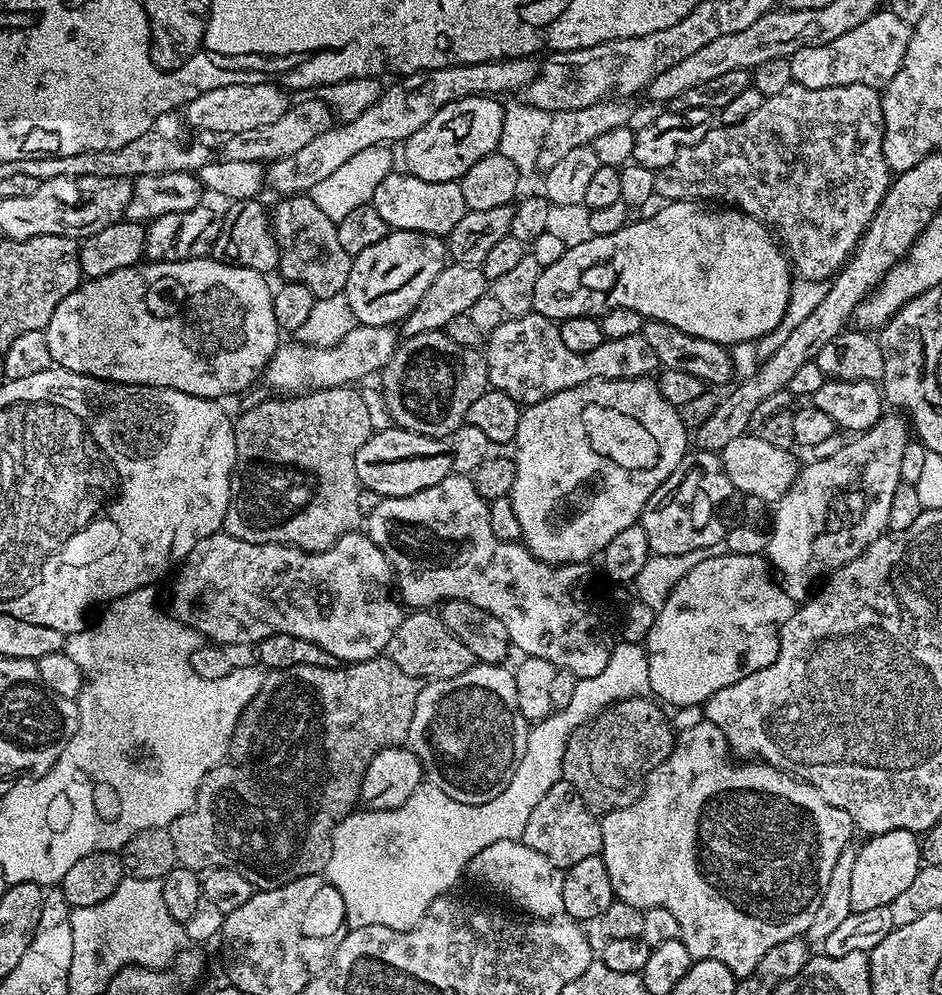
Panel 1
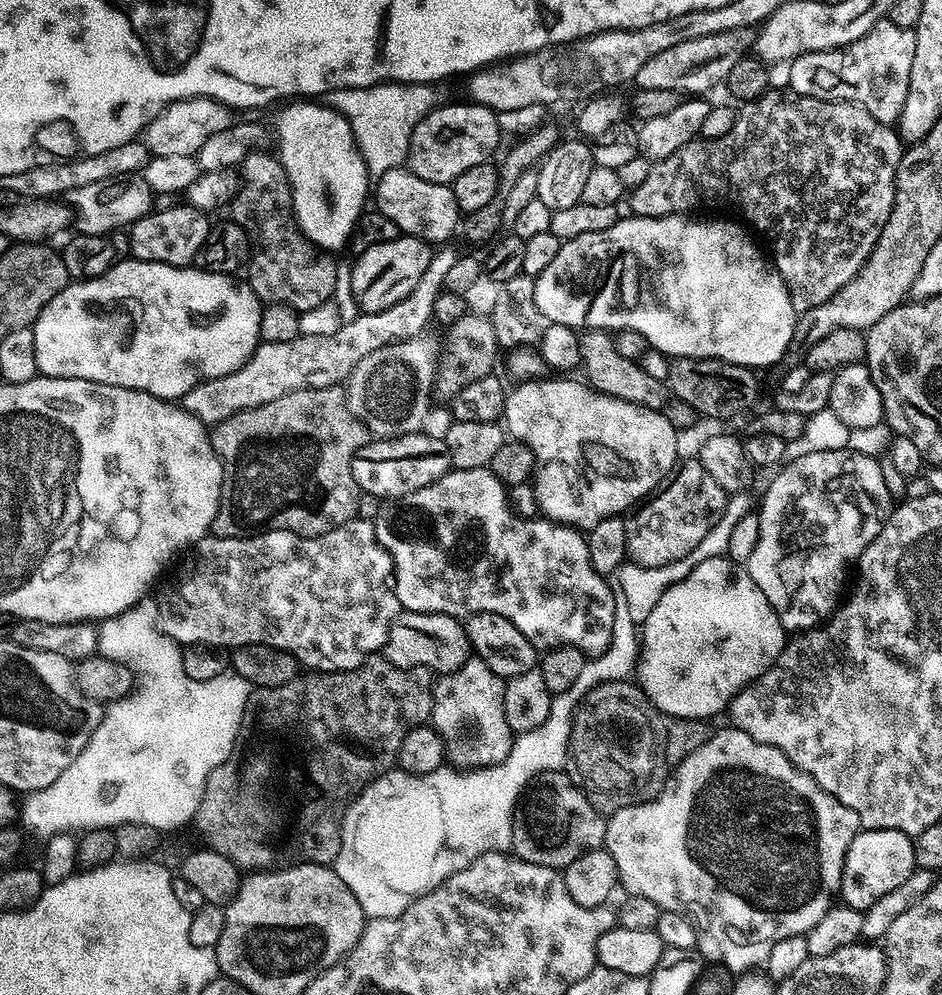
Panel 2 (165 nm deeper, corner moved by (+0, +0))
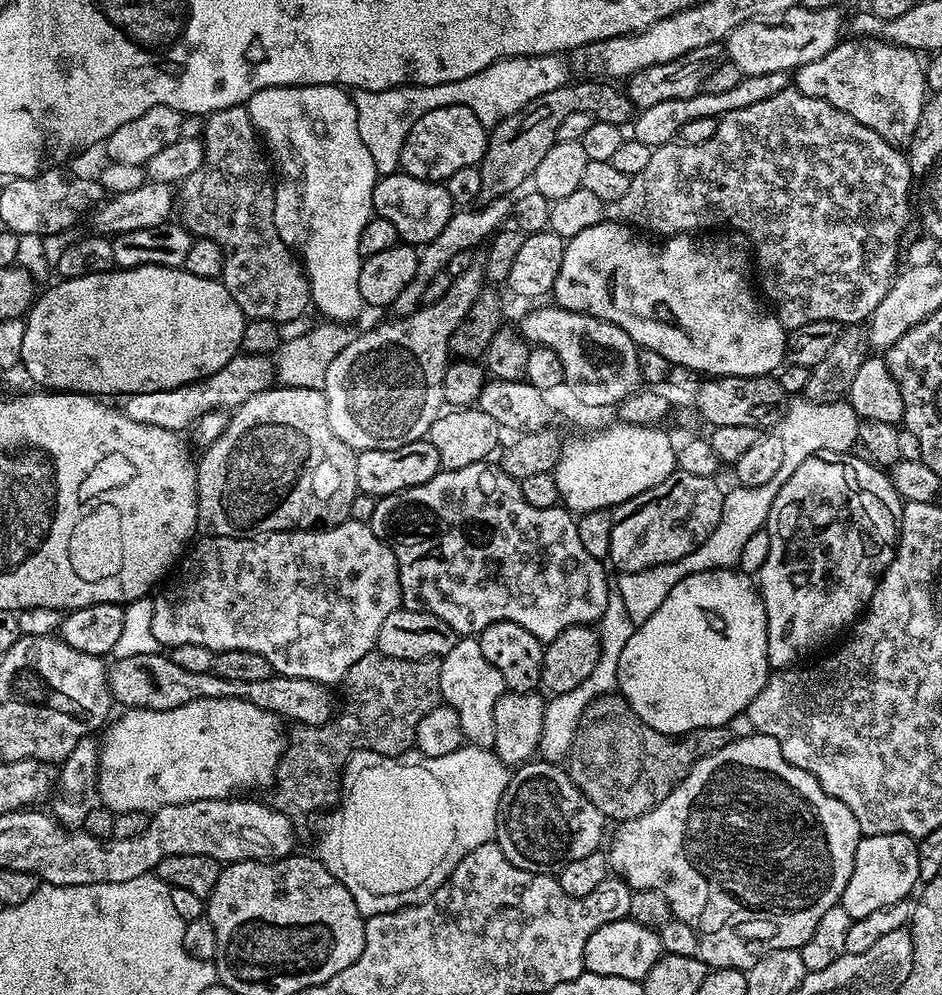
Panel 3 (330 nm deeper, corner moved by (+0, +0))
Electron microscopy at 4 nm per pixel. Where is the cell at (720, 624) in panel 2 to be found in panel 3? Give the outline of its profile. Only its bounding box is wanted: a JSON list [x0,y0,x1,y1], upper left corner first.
[616,568,769,736]

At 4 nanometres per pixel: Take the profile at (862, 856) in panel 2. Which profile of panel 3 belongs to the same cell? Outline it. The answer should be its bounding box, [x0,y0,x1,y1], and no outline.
[839,832,921,920]

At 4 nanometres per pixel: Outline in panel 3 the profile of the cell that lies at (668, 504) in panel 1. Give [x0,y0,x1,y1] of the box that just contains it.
[608,470,724,573]

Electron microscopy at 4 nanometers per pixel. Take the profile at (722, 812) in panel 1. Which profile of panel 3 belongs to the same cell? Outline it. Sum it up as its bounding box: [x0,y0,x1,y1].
[606,734,862,970]

